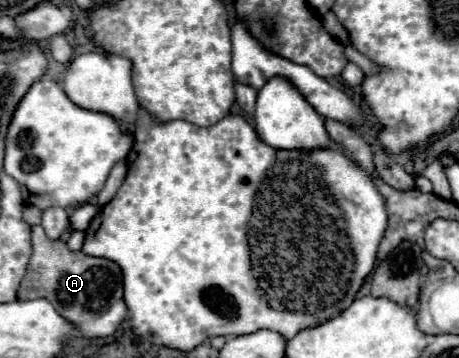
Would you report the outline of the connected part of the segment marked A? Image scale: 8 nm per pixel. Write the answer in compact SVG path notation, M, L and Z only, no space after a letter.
M33 226L31 240L33 256L17 292L17 300L49 300L53 308L81 332L83 338L111 336L127 314L119 266L115 262L111 264L111 260L107 258L93 258L83 252L69 250L63 240L47 238L41 226Z

